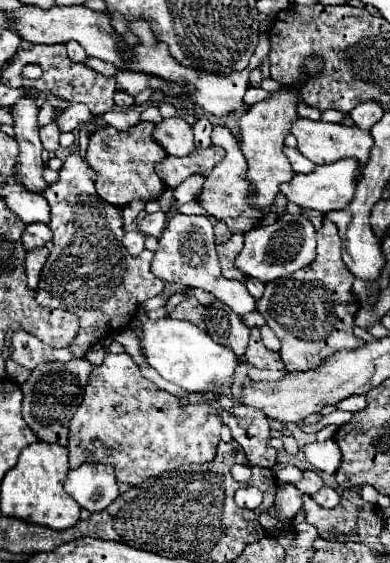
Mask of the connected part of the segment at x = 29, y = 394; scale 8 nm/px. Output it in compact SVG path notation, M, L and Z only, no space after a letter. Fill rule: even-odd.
M76 358L70 362L52 362L46 366L36 366L30 378L20 386L24 400L22 400L22 416L32 432L42 442L56 442L66 446L68 442L68 422L82 400L84 386L92 372L92 364L86 358Z

